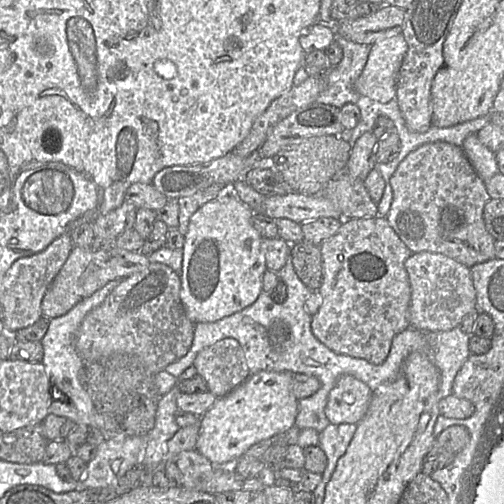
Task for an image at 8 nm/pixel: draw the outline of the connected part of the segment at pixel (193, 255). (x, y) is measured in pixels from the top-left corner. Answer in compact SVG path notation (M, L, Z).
M226 192L224 195L221 195L219 198L216 198L202 207L200 207L189 220L188 230L184 235L184 245L182 248L183 252L183 261L182 261L182 270L180 272L180 299L185 310L187 317L194 322L195 324L201 322L216 322L225 317L231 316L237 312L242 311L243 309L252 305L261 292L263 292L263 275L267 271L265 255L261 249L262 236L254 228L252 223L252 218L255 212L244 202L238 199L233 193Z

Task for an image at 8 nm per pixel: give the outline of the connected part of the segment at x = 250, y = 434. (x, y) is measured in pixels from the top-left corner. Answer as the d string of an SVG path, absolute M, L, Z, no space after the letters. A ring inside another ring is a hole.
M260 371L232 392L218 398L199 419L196 451L216 467L232 467L252 445L284 433L295 425L299 400L292 392L291 372Z

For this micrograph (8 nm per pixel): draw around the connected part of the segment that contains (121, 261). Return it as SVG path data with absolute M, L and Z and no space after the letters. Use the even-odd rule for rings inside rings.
M73 247L43 297L41 303L42 318L52 319L66 314L78 302L91 296L109 281L127 278L144 270L150 263L147 256L138 251L128 251L116 247L106 250Z

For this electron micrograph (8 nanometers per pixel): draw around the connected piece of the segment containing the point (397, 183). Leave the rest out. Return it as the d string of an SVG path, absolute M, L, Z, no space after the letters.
M443 141L421 145L398 165L390 184L392 202L385 218L412 253L440 253L467 267L496 258L496 240L486 230L483 220L483 208L490 196L461 147Z

